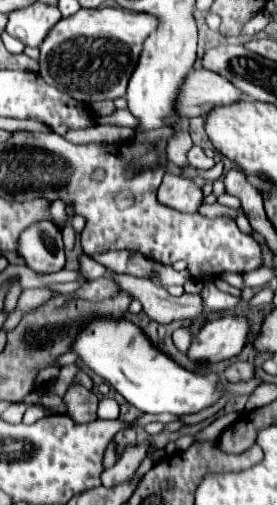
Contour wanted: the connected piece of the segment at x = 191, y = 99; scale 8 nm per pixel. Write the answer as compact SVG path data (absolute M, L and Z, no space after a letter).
M206 68L194 70L184 84L184 96L180 96L182 116L206 116L216 106L226 106L244 100L246 94L236 88L224 76Z

